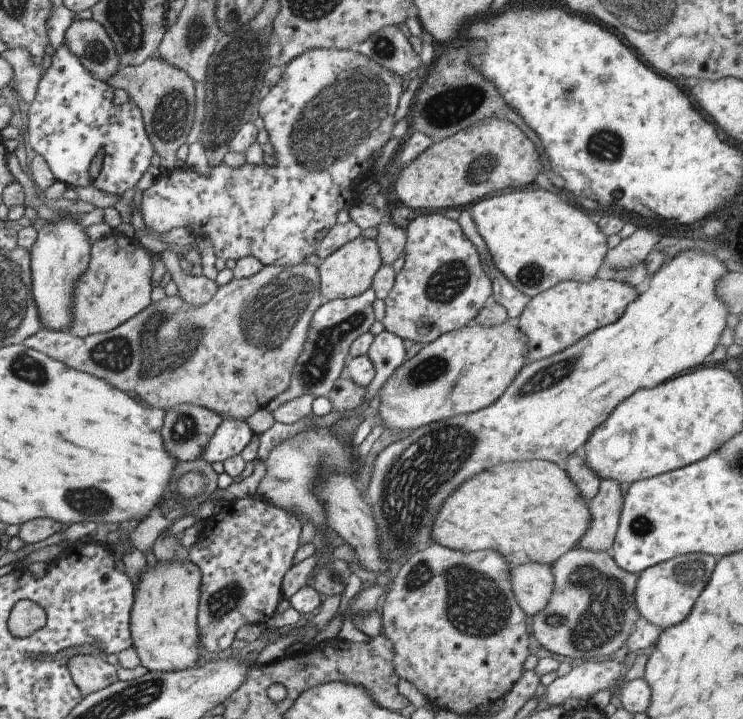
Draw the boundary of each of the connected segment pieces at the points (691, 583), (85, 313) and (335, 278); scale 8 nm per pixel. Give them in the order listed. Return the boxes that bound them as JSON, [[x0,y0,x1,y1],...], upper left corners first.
[[634,554,717,630],[66,230,153,338],[318,235,382,301]]

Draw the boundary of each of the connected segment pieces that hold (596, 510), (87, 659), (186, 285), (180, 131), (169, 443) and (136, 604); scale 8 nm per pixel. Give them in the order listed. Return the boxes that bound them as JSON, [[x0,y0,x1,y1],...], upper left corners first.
[[576,478,622,552],[66,655,116,697],[160,249,216,305],[105,53,194,170],[161,403,220,461],[128,560,201,673]]

